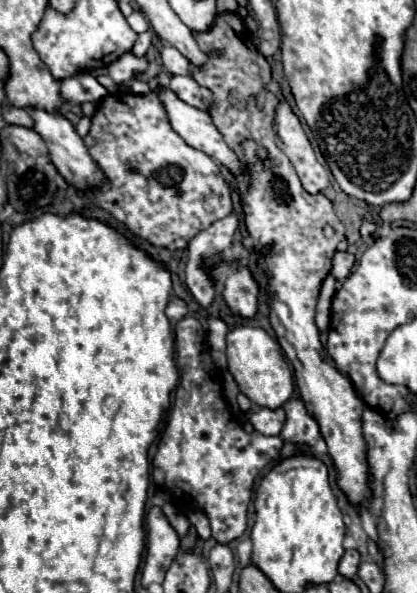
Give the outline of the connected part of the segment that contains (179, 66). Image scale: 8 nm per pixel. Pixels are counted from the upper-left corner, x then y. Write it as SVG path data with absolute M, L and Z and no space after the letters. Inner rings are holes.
M165 47L161 51L161 59L163 59L163 67L171 75L187 75L187 71L189 71L189 59L185 59L175 47Z

